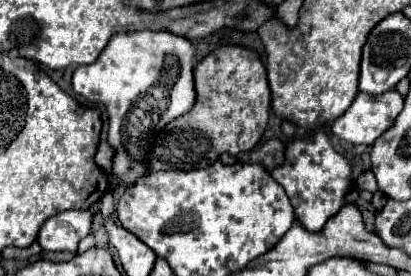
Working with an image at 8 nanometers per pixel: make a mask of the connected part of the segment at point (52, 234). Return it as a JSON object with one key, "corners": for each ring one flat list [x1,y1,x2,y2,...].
{"corners":[[74,211,60,213,58,217,50,217,46,225,42,225,38,233,38,245,44,251,76,251,78,243,90,233,92,213,90,211]]}

